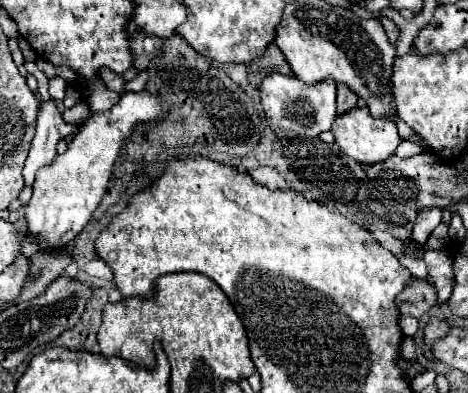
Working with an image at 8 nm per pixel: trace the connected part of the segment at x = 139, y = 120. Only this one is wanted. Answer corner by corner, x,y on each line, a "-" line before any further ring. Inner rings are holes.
127,91
125,95
121,95
121,101
113,109
109,109
107,113
91,115
85,125
79,127
67,151
63,155
57,155
51,165
39,169
33,185
33,197
29,199
25,209
25,217
27,231
39,237
41,249
57,249
75,241
75,237
89,223
93,211
101,203
113,175
115,159
129,141
131,133
139,125
155,121
161,113
163,105
153,93

